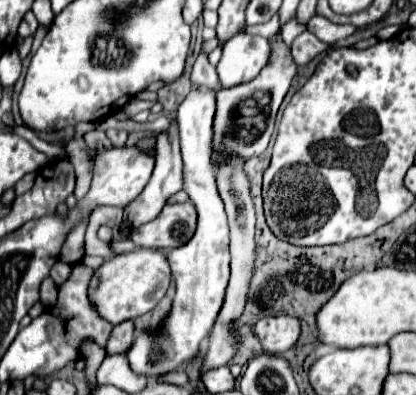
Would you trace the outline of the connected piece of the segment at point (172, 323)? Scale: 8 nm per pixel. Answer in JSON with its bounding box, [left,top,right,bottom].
[127,88,229,378]

